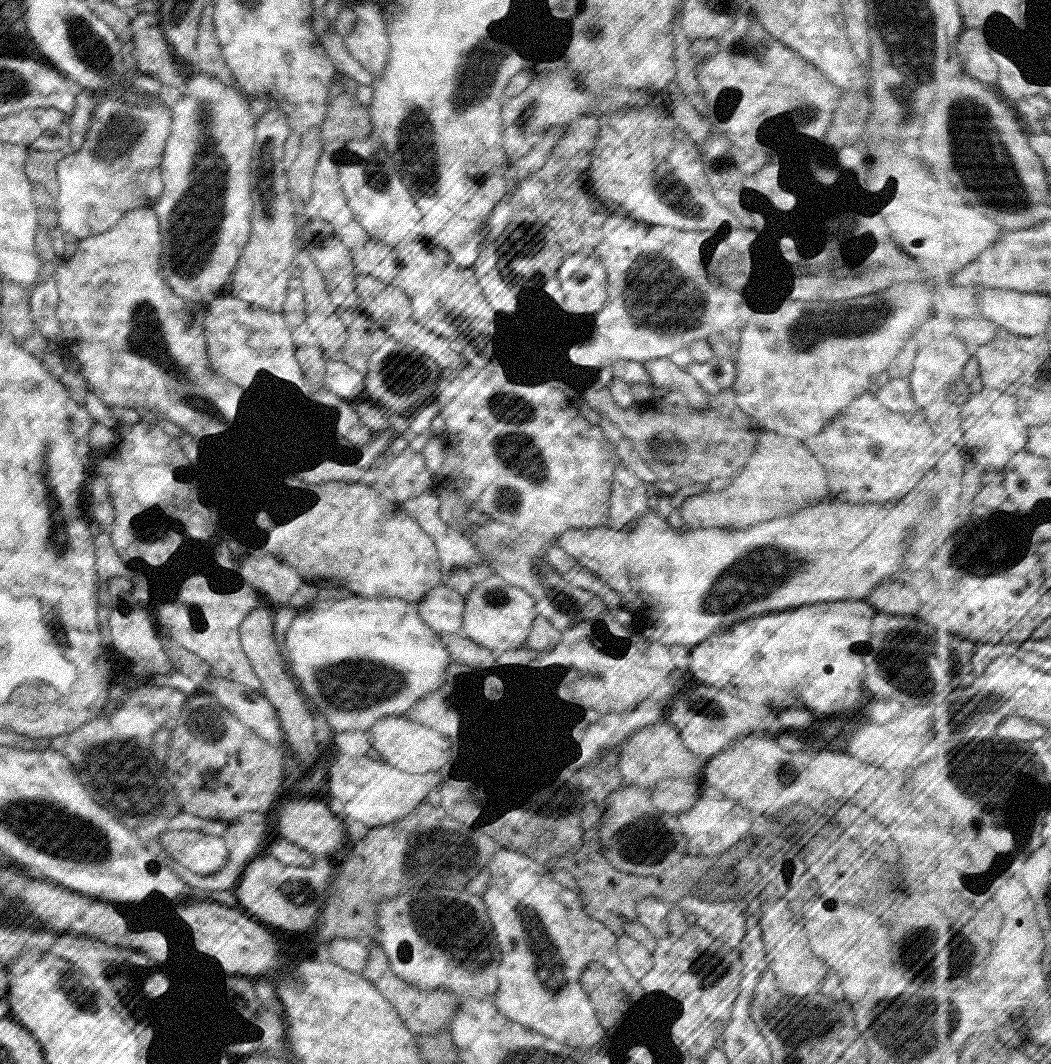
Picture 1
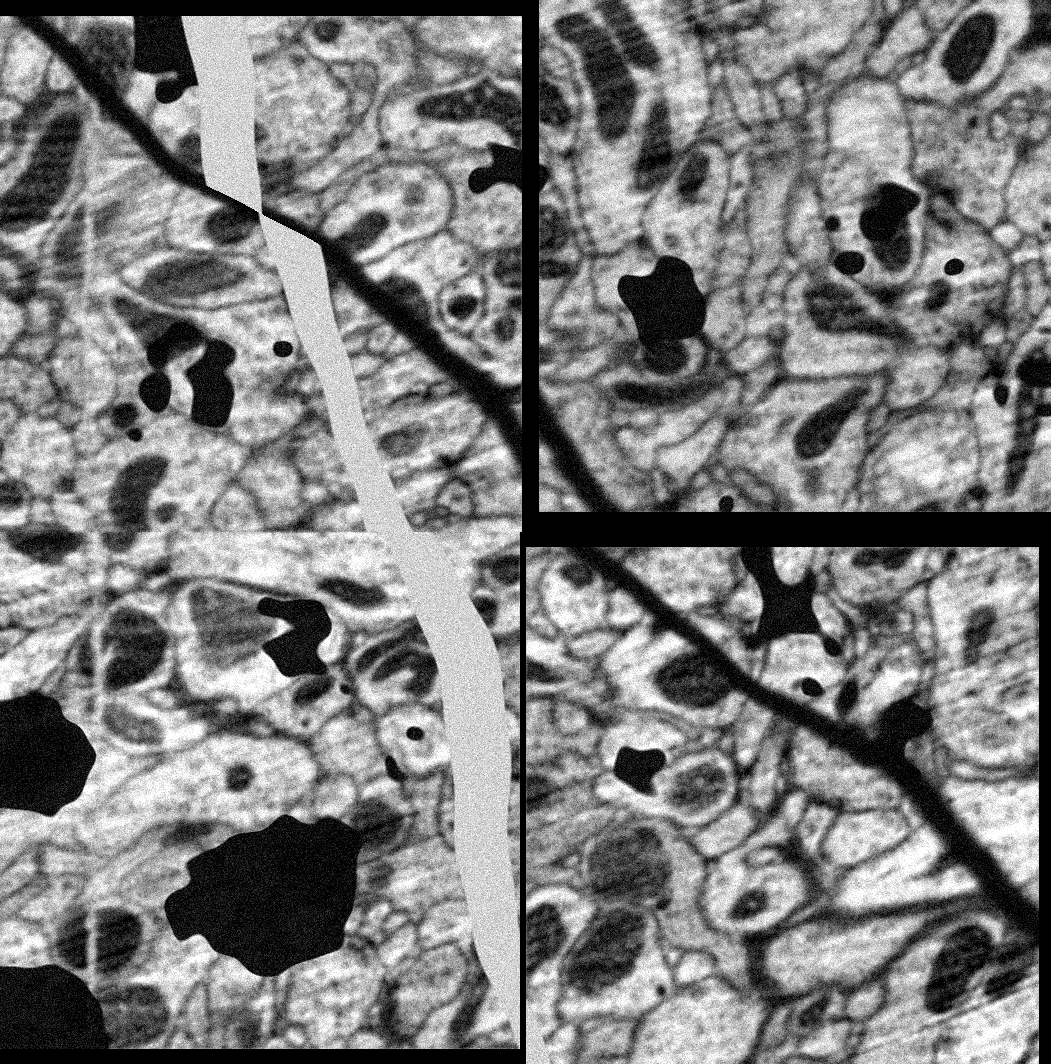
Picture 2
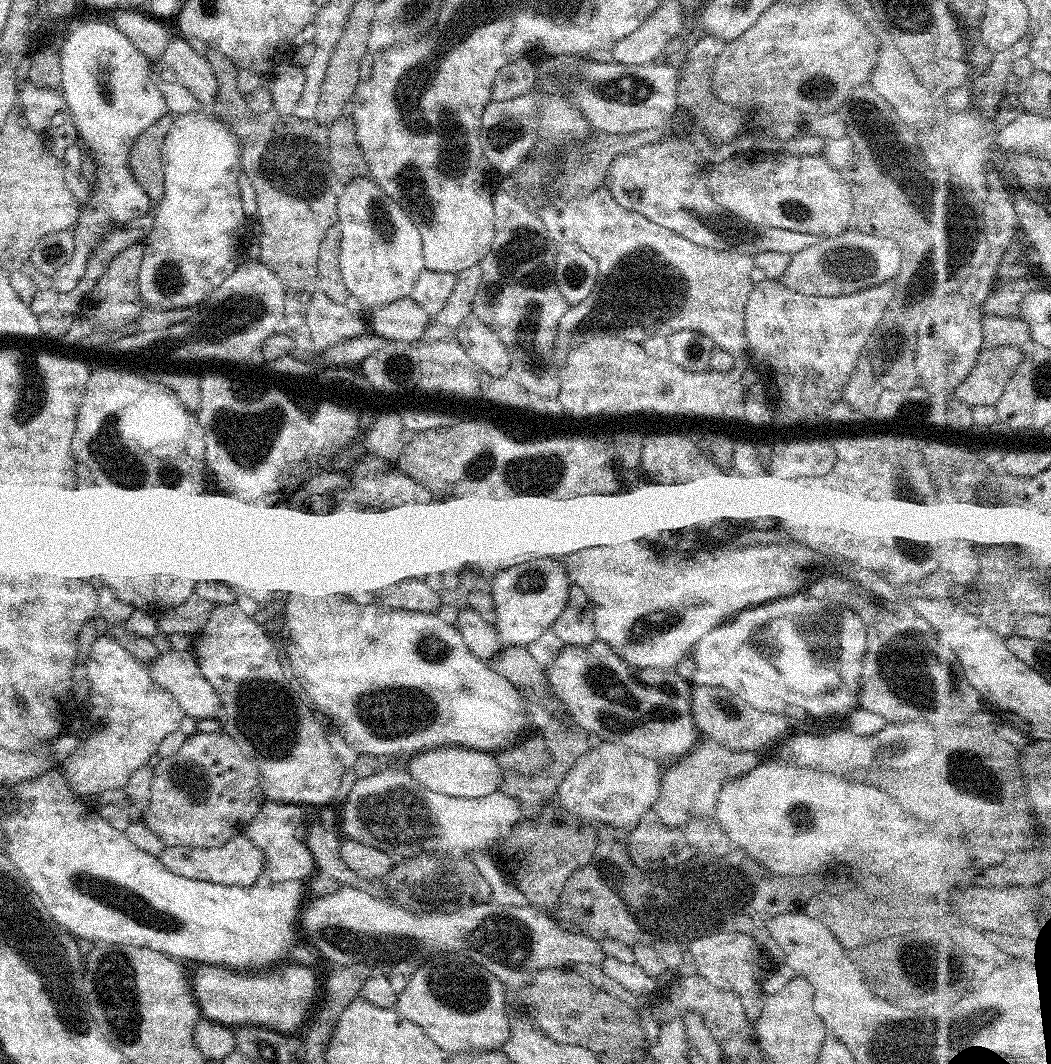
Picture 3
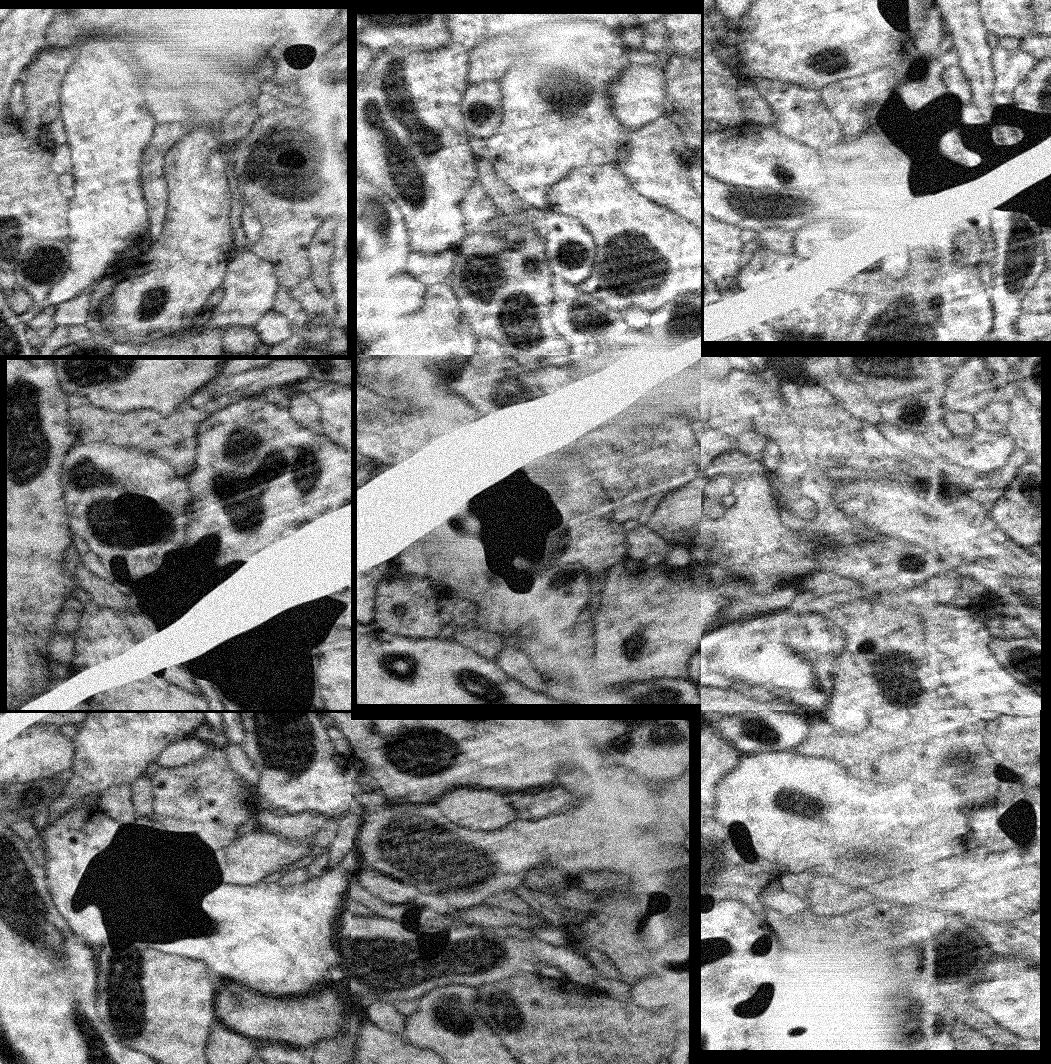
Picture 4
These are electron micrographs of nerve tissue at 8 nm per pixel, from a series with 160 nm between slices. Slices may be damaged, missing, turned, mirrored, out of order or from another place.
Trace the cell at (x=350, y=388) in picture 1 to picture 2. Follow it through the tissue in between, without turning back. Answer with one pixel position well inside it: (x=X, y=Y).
(x=752, y=353)

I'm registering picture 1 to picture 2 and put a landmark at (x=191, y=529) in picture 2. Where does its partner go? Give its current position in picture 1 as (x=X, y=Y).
(x=846, y=516)

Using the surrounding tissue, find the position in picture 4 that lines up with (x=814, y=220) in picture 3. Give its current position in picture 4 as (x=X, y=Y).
(x=807, y=188)

